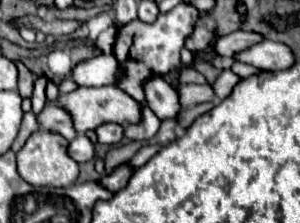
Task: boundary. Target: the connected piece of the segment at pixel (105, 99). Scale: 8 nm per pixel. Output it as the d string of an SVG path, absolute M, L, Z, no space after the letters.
M108 85L108 87L98 87L98 89L88 89L88 87L78 87L72 93L66 95L58 95L58 99L54 101L54 105L66 109L74 121L74 129L76 133L86 133L88 129L96 129L102 123L138 123L140 119L140 105L126 95L122 89L118 89L116 85Z

